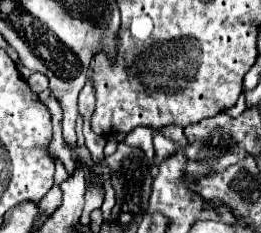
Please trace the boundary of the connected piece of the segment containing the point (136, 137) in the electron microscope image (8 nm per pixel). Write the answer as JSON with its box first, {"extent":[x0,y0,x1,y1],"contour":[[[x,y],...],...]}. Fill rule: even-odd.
{"extent":[125,126,153,161],"contour":[[[139,126],[135,127],[133,131],[129,131],[129,133],[127,133],[125,143],[133,145],[133,147],[141,147],[141,149],[145,151],[147,159],[149,159],[149,161],[153,161],[153,141],[151,141],[151,137],[153,137],[153,129]]]}

